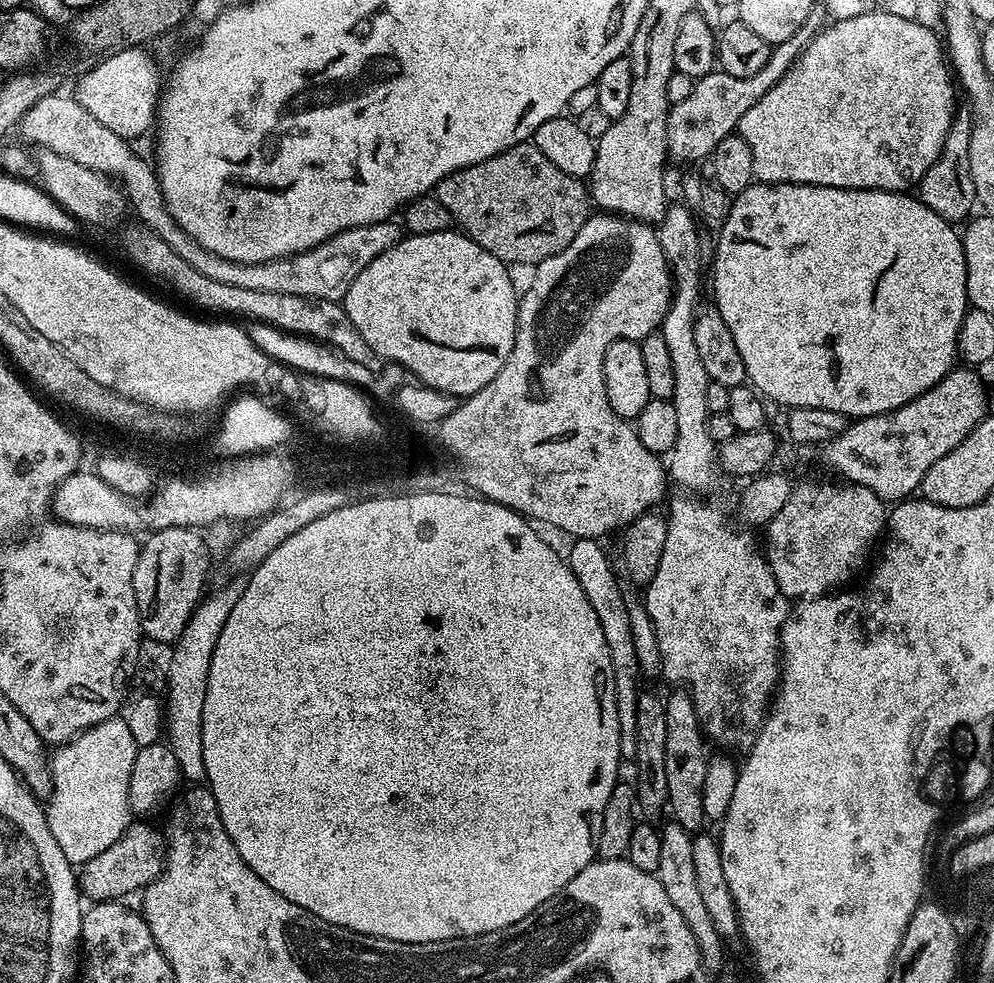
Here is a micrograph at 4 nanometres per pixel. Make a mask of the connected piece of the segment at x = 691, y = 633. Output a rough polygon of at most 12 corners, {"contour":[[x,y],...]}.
{"contour":[[674,496],[642,592],[663,679],[743,749],[790,600],[747,527]]}

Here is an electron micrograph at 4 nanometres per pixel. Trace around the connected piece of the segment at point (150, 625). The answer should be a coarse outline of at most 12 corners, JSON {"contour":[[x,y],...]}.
{"contour":[[199,531],[140,544],[134,594],[145,637],[171,645],[205,595]]}

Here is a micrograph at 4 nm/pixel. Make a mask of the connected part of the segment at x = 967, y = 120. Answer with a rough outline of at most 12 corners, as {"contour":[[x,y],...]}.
{"contour":[[959,107],[918,198],[951,224],[977,203],[972,111]]}

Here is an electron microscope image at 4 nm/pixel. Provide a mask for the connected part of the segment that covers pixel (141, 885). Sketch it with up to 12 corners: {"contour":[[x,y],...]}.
{"contour":[[129,823],[78,872],[89,901],[119,901],[164,872],[166,836]]}

